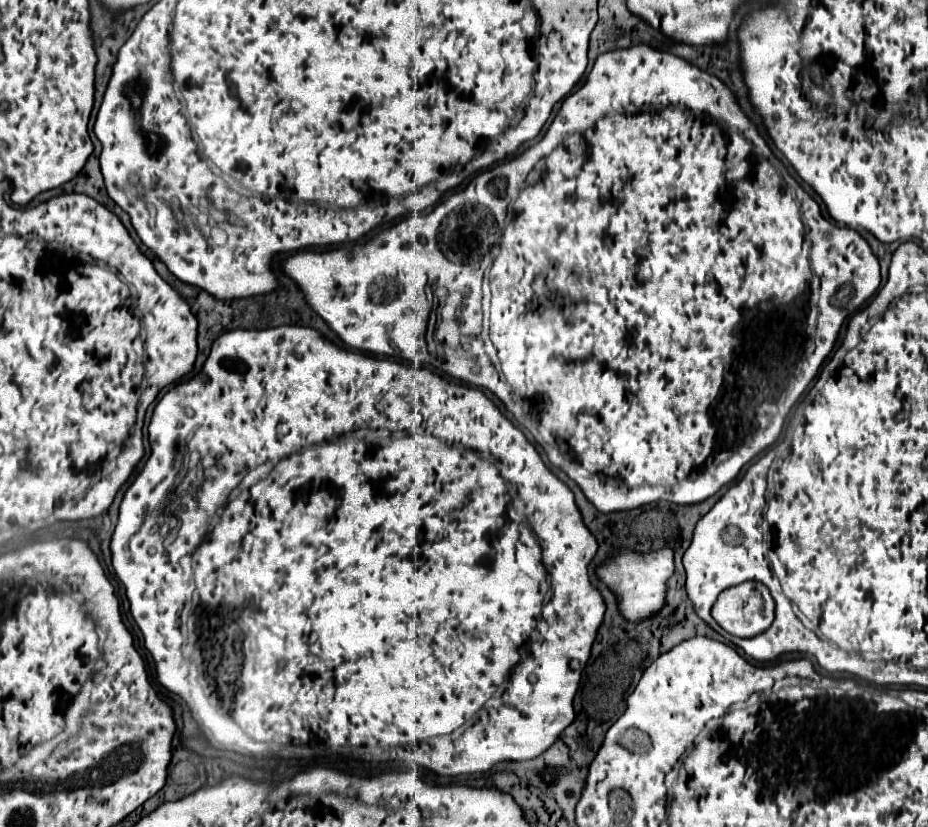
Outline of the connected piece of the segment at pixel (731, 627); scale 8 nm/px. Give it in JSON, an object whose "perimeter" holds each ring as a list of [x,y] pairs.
{"perimeter":[[[747,581],[737,587],[729,587],[720,593],[711,613],[713,613],[715,621],[723,629],[727,629],[727,633],[731,633],[735,637],[753,637],[771,627],[771,623],[775,619],[775,601],[763,583]]]}

